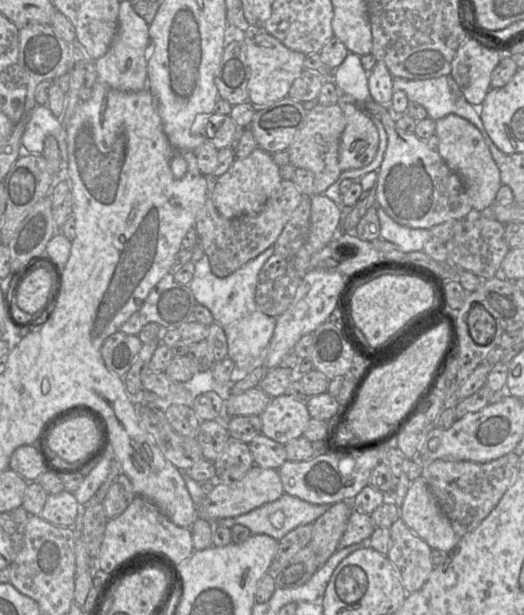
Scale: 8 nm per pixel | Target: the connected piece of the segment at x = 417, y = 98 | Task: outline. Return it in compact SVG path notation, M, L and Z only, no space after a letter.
M448 76L426 80L393 77L392 86L394 91L403 91L410 102L422 105L428 114L427 118L437 121L449 114L455 114L468 120L481 132L498 167L505 162L507 155L487 134L478 107L469 104L461 92L453 93Z

